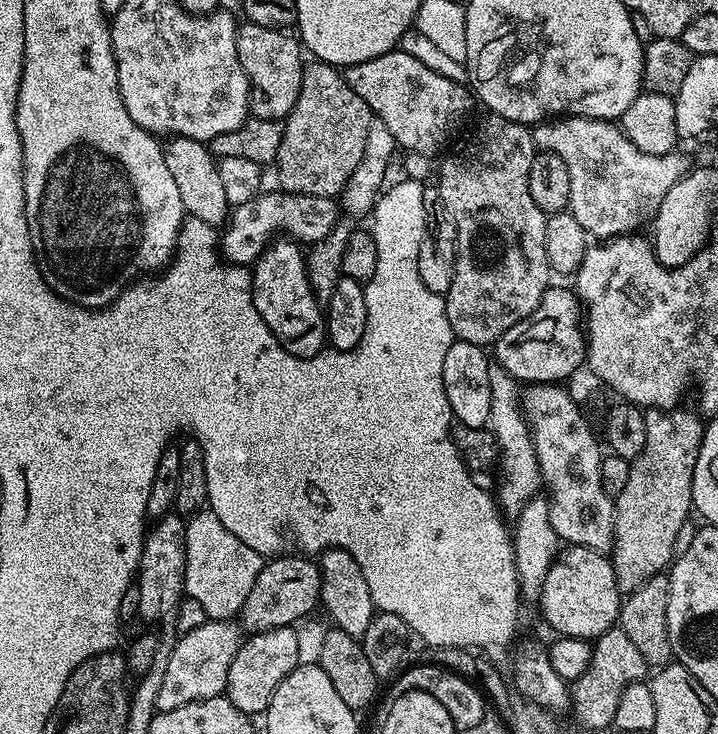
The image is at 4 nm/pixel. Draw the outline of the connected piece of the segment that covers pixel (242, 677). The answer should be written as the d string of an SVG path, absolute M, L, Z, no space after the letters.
M275 628L269 632L257 632L249 635L241 643L240 649L234 654L234 662L230 662L228 687L226 695L239 712L253 714L252 712L267 713L268 704L272 701L274 690L295 670L302 662L300 656L300 640L296 637L296 628Z

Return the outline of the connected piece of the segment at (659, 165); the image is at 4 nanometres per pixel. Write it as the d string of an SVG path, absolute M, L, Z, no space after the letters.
M564 116L563 118L552 118L547 122L541 122L531 129L532 142L537 149L542 152L553 152L558 154L558 158L562 158L562 162L566 162L566 170L570 170L570 202L568 208L572 216L578 218L578 222L582 222L582 226L587 230L589 237L596 238L596 236L604 236L600 238L611 238L613 236L622 236L625 234L632 234L637 231L639 224L644 224L653 219L658 210L658 206L662 206L662 198L666 198L666 194L670 194L670 190L676 185L681 178L687 176L690 171L690 163L686 157L680 153L680 150L673 150L662 154L650 154L643 152L630 140L627 133L624 132L623 127L619 123L611 120L595 120L589 116Z

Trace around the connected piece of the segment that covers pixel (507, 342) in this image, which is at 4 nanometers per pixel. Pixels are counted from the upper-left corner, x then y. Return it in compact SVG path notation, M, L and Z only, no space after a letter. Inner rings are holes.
M550 286L542 294L540 304L527 320L519 320L495 341L494 360L516 380L524 382L564 382L586 360L586 328L582 323L582 303L571 287ZM537 340L540 344L532 344ZM553 340L556 344L548 344Z

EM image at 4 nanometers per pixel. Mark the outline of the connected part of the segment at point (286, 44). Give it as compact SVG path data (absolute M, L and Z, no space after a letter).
M247 22L237 27L238 62L242 62L242 70L248 75L250 112L255 119L283 121L294 110L294 102L298 102L306 60L300 57L301 41L288 35L292 34Z

